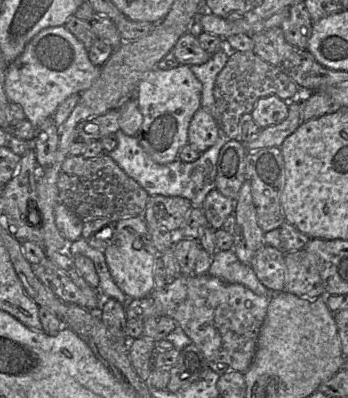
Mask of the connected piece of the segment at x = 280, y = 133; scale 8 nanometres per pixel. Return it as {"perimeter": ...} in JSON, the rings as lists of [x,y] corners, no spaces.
{"perimeter":[[[288,101],[288,115],[277,125],[260,129],[258,135],[249,142],[242,142],[247,152],[263,148],[280,147],[284,140],[301,124],[301,101]]]}

